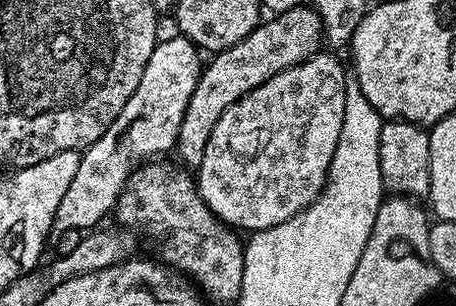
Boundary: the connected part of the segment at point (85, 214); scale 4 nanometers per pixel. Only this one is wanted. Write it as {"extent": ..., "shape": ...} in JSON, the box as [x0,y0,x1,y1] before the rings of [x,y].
{"extent":[52,34,201,234],"shape":[[[174,34],[168,38],[160,39],[156,44],[153,54],[149,54],[149,62],[145,62],[145,74],[141,74],[141,82],[137,82],[137,90],[129,94],[129,102],[121,106],[121,114],[117,114],[115,121],[97,138],[97,142],[90,144],[88,148],[82,149],[77,166],[77,175],[73,182],[69,182],[69,190],[61,198],[57,206],[57,214],[53,218],[52,233],[58,234],[65,230],[94,229],[102,225],[107,216],[107,211],[114,209],[119,202],[119,196],[125,191],[127,180],[136,168],[148,163],[152,158],[159,158],[162,152],[167,152],[176,147],[179,142],[179,131],[181,130],[181,118],[185,118],[185,110],[189,106],[189,98],[193,98],[193,90],[197,90],[197,82],[201,71],[201,60],[199,64],[200,49],[196,48],[192,40],[188,40],[182,34]]]}

